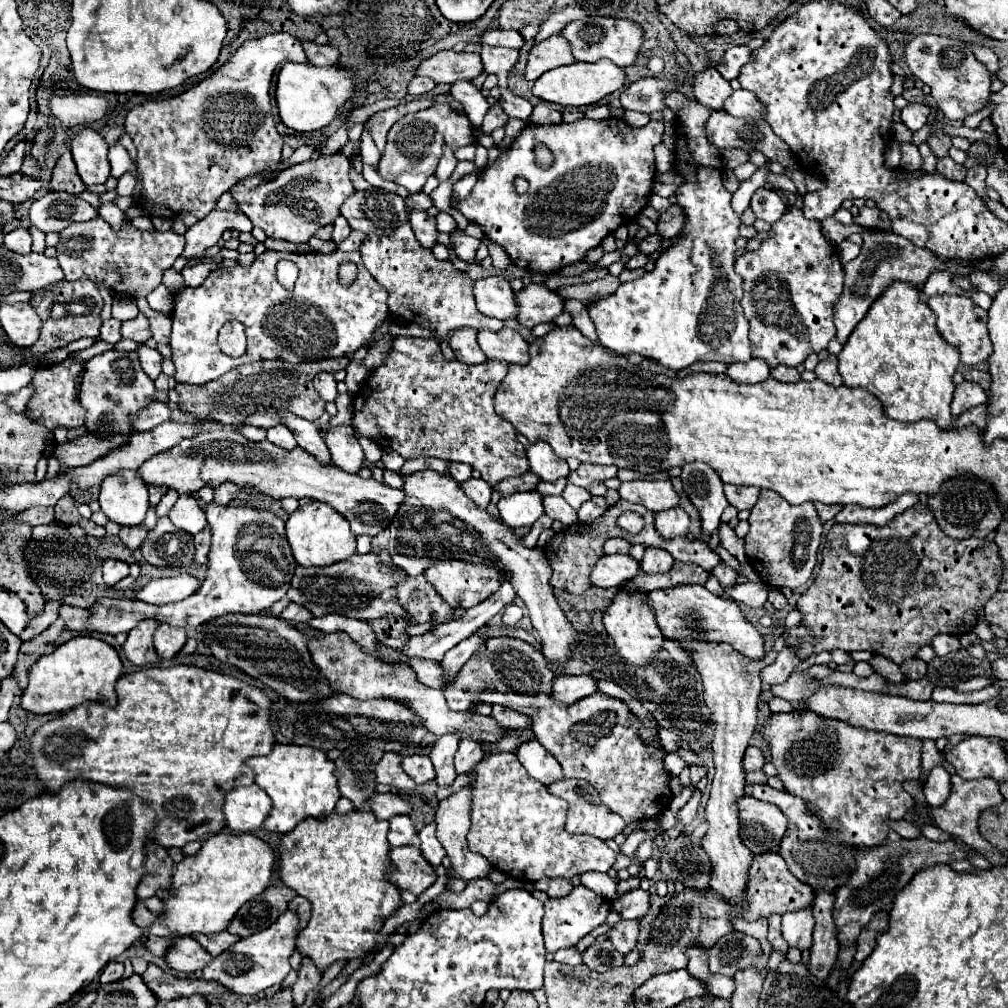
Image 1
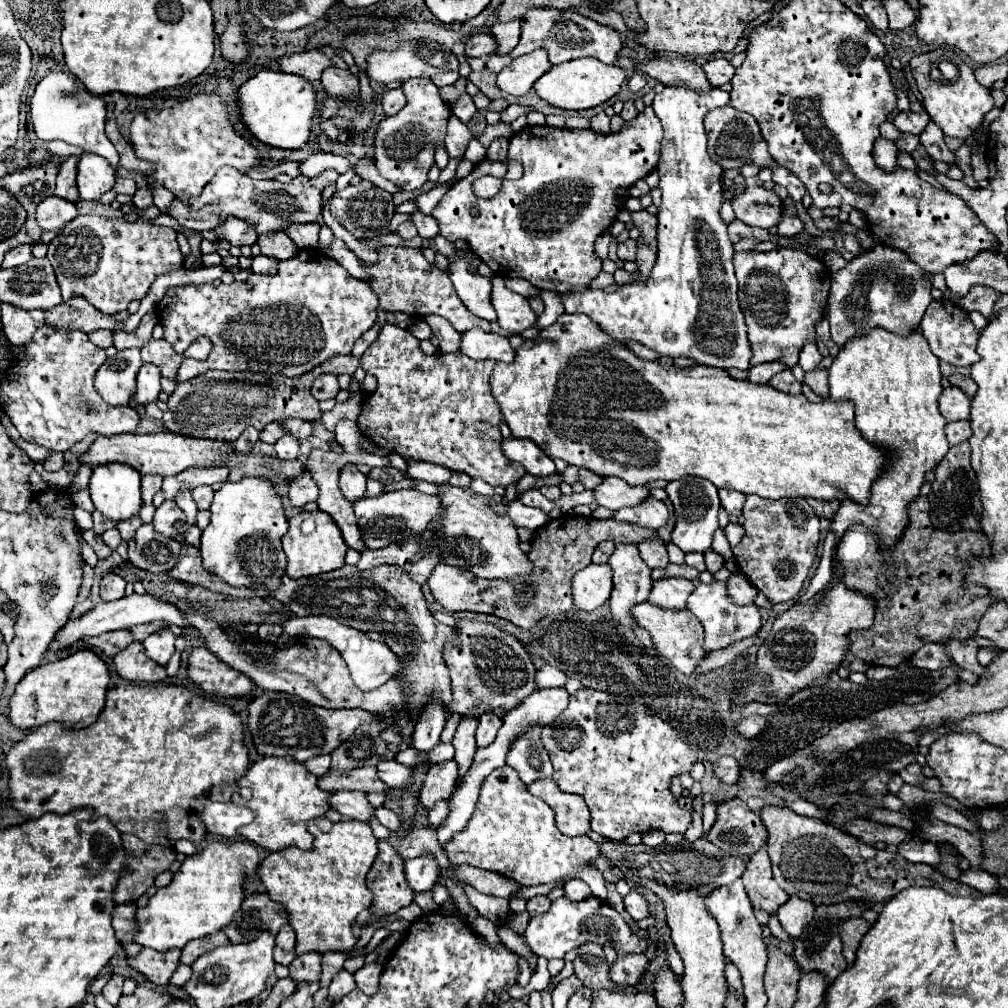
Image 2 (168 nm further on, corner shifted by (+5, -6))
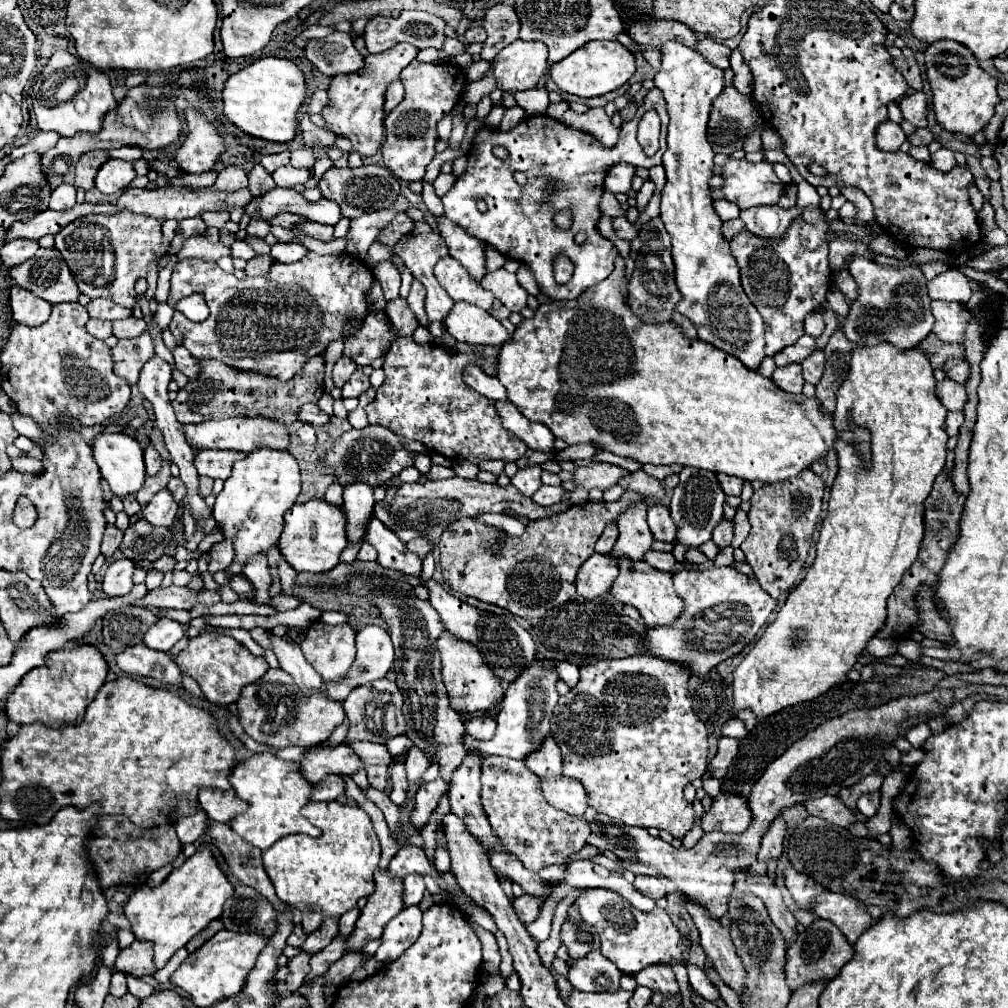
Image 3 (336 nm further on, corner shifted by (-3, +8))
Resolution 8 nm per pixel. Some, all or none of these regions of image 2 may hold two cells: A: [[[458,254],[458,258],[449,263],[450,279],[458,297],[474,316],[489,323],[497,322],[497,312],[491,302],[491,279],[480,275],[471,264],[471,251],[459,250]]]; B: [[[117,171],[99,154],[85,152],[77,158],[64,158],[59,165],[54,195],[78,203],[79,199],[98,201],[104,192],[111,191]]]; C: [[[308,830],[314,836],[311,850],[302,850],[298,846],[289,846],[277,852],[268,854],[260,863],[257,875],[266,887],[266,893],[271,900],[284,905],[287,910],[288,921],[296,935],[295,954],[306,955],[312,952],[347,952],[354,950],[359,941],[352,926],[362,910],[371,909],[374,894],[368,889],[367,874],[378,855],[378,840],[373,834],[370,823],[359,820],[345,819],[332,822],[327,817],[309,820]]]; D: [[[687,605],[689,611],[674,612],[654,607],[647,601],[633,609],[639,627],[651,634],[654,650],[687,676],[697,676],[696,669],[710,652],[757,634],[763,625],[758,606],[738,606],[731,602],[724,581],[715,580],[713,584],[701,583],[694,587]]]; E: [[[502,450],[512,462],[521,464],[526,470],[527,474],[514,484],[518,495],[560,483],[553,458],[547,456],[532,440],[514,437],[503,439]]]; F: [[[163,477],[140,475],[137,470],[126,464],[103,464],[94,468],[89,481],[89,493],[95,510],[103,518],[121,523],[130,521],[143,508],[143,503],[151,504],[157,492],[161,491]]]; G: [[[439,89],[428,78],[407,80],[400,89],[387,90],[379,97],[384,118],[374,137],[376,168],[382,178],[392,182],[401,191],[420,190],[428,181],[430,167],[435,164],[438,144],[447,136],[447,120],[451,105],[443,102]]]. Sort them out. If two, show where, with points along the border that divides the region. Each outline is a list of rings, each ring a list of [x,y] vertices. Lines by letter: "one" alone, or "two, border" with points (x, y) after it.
A: one
B: two, border (79, 158), (75, 175), (79, 198)
C: one
D: two, border (688, 611), (693, 614), (703, 627), (704, 647), (709, 652)
E: two, border (557, 473), (544, 477), (537, 477), (530, 473), (527, 474)
F: two, border (141, 475), (140, 497), (143, 502)
G: two, border (400, 89), (406, 98), (405, 103), (397, 112), (386, 117)

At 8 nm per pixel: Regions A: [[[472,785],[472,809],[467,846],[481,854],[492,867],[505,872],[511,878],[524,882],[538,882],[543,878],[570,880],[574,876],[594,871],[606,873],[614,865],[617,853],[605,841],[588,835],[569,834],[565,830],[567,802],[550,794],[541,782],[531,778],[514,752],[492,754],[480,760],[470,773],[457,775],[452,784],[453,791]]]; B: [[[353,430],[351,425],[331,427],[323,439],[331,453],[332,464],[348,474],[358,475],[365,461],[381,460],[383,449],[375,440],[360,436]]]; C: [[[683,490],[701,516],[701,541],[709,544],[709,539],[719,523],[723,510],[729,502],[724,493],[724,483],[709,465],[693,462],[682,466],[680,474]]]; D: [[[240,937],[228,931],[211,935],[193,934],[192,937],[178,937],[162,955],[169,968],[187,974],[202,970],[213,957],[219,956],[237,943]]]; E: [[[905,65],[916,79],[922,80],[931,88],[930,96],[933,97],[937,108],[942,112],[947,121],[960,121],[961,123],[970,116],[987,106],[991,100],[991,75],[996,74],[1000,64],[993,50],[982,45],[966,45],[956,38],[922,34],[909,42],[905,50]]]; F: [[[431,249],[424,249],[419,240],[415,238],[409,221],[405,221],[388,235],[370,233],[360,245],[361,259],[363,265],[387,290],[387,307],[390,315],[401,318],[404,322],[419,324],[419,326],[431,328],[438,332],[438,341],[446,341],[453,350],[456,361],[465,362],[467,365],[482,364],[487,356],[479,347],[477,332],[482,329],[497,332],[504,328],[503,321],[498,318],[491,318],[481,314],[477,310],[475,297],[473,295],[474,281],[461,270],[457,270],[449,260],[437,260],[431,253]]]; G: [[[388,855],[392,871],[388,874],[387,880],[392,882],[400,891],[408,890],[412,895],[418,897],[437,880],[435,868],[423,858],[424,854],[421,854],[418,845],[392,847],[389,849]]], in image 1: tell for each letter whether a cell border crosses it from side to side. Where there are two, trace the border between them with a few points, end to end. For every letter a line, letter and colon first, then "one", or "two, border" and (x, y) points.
A: one
B: two, border (354, 433), (353, 435), (359, 443), (366, 460)
C: one
D: two, border (191, 937), (202, 947), (212, 957)
E: two, border (970, 45), (972, 54), (990, 75)
F: two, border (477, 331), (468, 326), (459, 326), (449, 332), (447, 340)
G: one

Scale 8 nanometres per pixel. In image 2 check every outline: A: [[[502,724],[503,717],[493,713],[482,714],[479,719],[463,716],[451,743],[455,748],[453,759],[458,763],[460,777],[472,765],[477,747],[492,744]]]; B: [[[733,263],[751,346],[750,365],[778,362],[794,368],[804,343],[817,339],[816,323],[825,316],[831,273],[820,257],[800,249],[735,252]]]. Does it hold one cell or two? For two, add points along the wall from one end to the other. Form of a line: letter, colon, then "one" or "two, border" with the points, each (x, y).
A: two, border (478, 719), (474, 732), (476, 747)
B: one

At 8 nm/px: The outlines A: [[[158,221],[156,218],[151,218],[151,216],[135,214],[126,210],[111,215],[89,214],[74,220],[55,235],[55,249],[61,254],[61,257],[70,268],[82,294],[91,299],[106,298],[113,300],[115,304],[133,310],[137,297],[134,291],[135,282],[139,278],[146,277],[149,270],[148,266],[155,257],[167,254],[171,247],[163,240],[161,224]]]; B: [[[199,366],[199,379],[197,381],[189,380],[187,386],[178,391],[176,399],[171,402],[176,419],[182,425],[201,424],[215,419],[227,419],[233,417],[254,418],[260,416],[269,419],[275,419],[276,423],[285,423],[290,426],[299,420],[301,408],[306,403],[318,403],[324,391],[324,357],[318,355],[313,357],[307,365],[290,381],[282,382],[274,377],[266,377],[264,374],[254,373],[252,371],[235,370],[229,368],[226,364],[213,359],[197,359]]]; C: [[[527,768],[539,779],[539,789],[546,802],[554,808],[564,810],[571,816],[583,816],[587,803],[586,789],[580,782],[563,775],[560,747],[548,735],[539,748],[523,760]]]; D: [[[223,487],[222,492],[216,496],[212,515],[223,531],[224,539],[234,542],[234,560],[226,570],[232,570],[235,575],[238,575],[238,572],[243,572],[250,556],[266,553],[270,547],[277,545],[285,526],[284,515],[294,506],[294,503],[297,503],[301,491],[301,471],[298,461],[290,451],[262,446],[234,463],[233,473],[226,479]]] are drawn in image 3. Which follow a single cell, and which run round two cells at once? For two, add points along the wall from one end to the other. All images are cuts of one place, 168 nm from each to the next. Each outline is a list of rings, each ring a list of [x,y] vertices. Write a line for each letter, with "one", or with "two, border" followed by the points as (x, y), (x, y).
A: one
B: one
C: one
D: one

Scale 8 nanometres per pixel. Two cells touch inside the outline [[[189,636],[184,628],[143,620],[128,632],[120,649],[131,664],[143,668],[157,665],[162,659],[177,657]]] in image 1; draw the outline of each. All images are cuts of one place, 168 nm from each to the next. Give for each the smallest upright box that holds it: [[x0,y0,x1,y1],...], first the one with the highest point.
[[121,620,162,668],[153,623,189,659]]

